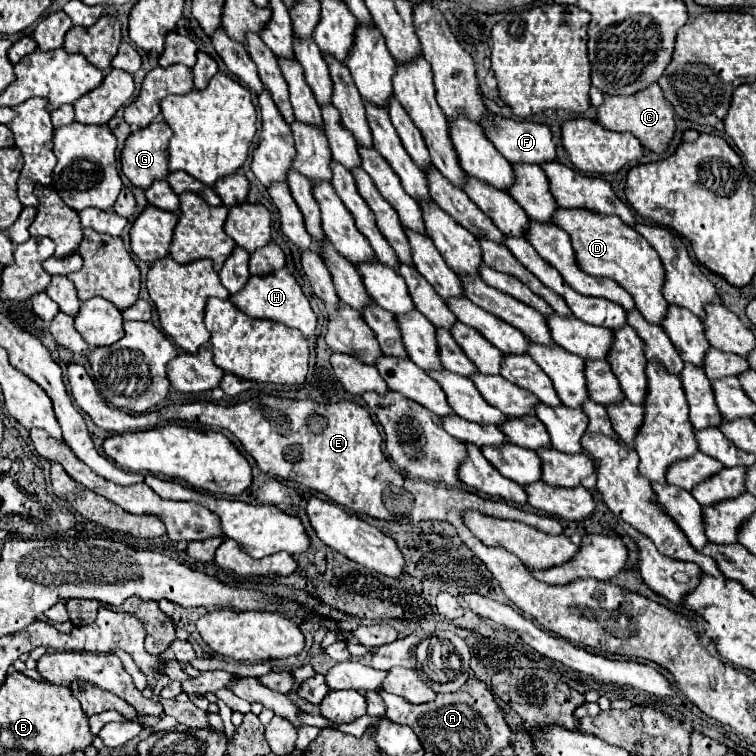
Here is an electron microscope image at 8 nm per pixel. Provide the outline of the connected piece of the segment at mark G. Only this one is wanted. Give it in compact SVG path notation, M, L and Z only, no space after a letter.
M156 120L128 136L120 162L122 172L134 186L146 190L152 186L152 182L168 178L170 170L166 152L170 138L172 130L164 120Z

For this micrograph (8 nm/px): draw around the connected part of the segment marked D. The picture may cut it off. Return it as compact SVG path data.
M558 208L554 214L554 224L566 230L572 238L578 266L592 274L616 280L624 290L628 290L636 302L636 308L650 324L662 324L668 312L668 302L664 300L664 266L656 256L656 250L640 236L634 228L622 224L616 216L596 216L588 210L564 210Z

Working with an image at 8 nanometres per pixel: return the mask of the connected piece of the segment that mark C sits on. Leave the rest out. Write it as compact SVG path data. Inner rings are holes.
M650 84L648 88L632 94L632 96L604 96L602 106L598 106L598 122L614 132L630 132L634 134L644 148L652 152L664 152L674 136L674 112L668 106L662 88L658 84Z

